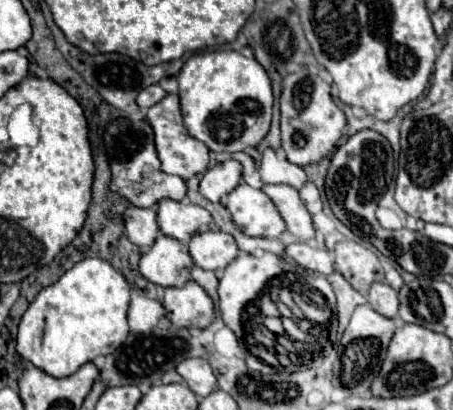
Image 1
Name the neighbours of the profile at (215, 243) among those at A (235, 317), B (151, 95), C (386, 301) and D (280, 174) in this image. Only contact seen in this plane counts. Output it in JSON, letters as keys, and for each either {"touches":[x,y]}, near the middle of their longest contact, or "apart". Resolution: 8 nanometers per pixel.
{"A":{"touches":[230,262]},"B":"apart","C":"apart","D":"apart"}

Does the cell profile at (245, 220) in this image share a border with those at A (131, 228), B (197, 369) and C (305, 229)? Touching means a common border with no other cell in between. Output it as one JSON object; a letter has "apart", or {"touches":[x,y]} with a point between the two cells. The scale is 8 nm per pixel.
{"A":"apart","B":"apart","C":{"touches":[274,205]}}

